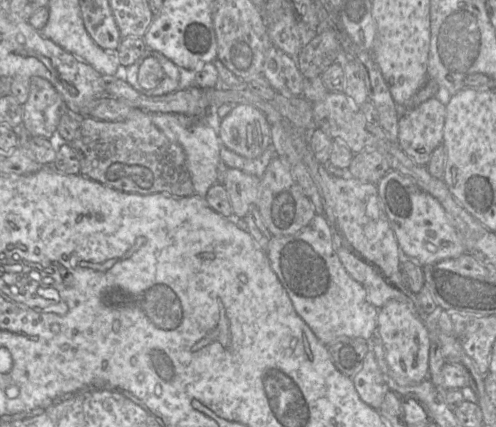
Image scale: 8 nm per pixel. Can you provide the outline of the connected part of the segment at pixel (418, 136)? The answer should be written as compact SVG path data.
M429 98L401 114L398 121L398 144L416 164L426 166L432 152L443 142L446 105Z

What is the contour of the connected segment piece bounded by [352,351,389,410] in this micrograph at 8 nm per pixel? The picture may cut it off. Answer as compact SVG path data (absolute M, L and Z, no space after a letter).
M372 351L367 353L362 368L352 380L361 400L378 410L389 389Z

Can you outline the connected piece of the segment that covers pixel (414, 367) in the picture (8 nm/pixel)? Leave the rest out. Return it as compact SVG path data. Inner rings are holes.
M390 300L379 309L376 337L385 349L391 376L401 386L420 383L429 376L430 333L411 303Z

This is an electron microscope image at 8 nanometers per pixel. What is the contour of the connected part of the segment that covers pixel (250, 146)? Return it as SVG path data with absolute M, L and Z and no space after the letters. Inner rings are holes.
M235 104L219 123L218 134L224 147L254 159L271 144L271 128L264 113L249 104Z

